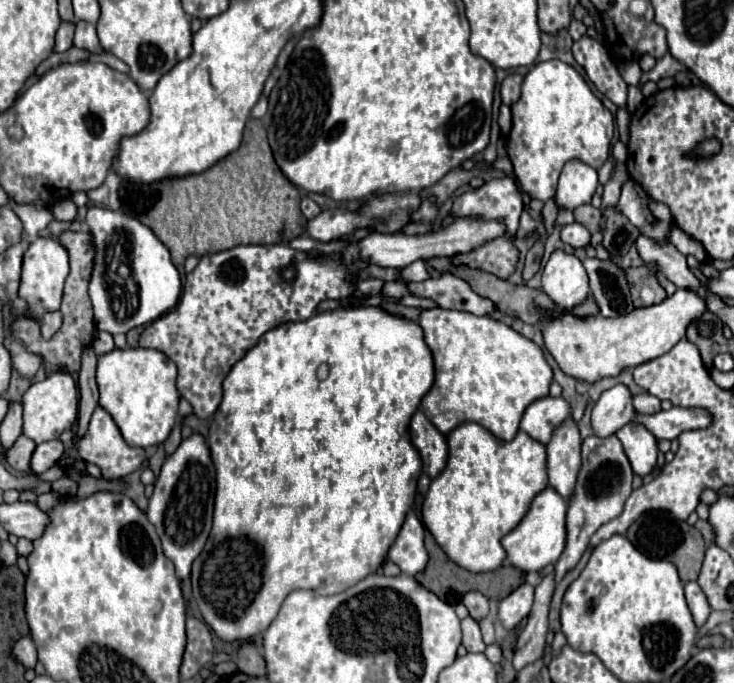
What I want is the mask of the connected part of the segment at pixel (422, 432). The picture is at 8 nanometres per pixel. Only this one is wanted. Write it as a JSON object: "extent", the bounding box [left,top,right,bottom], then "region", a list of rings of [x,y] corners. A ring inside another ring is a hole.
{"extent":[411,411,447,479],"region":[[[417,411],[411,419],[411,441],[419,449],[421,459],[423,459],[423,471],[431,479],[445,469],[447,461],[447,445],[445,445],[445,435],[425,417],[423,411]]]}

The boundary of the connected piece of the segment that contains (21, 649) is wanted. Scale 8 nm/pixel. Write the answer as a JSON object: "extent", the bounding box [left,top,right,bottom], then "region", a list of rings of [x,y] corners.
{"extent":[13,637,37,667],"region":[[[23,637],[21,641],[17,641],[17,645],[13,647],[13,655],[15,655],[25,667],[35,667],[35,663],[37,663],[37,649],[35,649],[31,637]]]}

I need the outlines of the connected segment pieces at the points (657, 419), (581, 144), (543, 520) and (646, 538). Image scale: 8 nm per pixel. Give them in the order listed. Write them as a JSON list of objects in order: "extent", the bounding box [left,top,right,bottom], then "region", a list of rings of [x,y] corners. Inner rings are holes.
[{"extent":[635,407,711,439],"region":[[[671,407],[669,411],[659,411],[655,415],[635,413],[635,423],[647,427],[657,439],[677,439],[683,431],[703,429],[711,423],[709,413],[703,409],[681,409]]]},{"extent":[507,59,613,199],"region":[[[559,59],[537,63],[523,81],[521,99],[511,107],[513,127],[507,141],[507,155],[515,167],[521,189],[535,199],[553,197],[559,173],[571,159],[599,169],[611,153],[613,115],[597,99],[585,79]]]},{"extent":[501,487,567,571],"region":[[[547,487],[543,493],[539,493],[533,499],[523,521],[501,541],[507,551],[509,563],[519,567],[521,571],[539,571],[545,565],[555,563],[565,549],[565,537],[567,537],[565,515],[567,515],[567,503],[557,491]]]},{"extent":[627,513,705,583],"region":[[[647,513],[637,523],[639,523],[639,527],[637,527],[635,535],[633,535],[633,527],[631,527],[627,531],[627,537],[631,539],[631,543],[635,543],[635,547],[639,551],[643,551],[651,559],[665,559],[665,561],[673,563],[677,567],[679,577],[681,577],[683,583],[695,581],[699,577],[703,557],[705,557],[705,541],[703,541],[701,533],[695,527],[687,525],[685,521],[671,519],[665,513],[653,513],[653,515]]]}]

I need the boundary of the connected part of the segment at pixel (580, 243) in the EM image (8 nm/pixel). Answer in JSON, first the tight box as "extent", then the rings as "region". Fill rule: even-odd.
{"extent":[561,223,591,249],"region":[[[571,223],[561,229],[561,241],[575,249],[589,245],[589,239],[591,239],[591,233],[581,223]]]}

